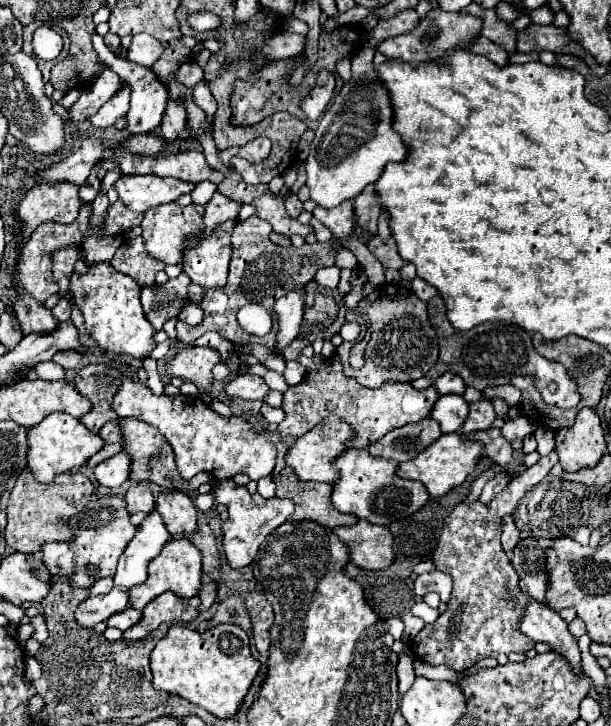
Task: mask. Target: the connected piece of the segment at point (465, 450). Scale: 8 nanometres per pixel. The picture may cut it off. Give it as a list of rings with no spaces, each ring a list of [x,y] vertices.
[[[448,433],[448,435],[440,435],[440,439],[436,439],[436,443],[432,443],[432,447],[426,447],[424,451],[420,451],[420,455],[416,455],[416,459],[410,459],[408,463],[400,463],[396,473],[404,479],[414,479],[414,481],[424,483],[424,487],[428,489],[428,493],[432,497],[442,497],[452,487],[460,485],[468,477],[468,473],[478,463],[480,455],[482,455],[480,443],[464,441],[460,433]]]

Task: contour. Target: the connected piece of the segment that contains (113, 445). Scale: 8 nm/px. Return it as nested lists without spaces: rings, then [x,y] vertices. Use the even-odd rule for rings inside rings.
[[[118,421],[106,423],[106,425],[98,431],[98,435],[100,435],[100,439],[104,439],[104,447],[102,447],[92,459],[88,459],[88,463],[86,463],[86,469],[88,469],[88,471],[92,471],[92,469],[94,469],[98,463],[102,463],[104,459],[108,459],[108,457],[120,453],[120,449],[122,449],[122,435],[120,435],[120,429],[118,429]]]

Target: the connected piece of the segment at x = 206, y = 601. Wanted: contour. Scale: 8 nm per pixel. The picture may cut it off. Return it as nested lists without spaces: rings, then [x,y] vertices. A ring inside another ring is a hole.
[[[204,575],[202,577],[202,587],[200,587],[200,591],[198,591],[198,597],[200,597],[200,611],[206,611],[214,601],[216,601],[216,583],[208,577],[208,575]]]

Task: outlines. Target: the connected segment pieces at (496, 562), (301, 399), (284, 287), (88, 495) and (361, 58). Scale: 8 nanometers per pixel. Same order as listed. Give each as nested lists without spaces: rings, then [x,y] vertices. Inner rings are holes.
[[[556,451],[540,457],[536,465],[520,473],[516,479],[492,499],[490,505],[460,503],[448,519],[444,519],[438,547],[432,553],[432,561],[438,571],[448,573],[454,581],[448,611],[438,617],[436,623],[426,625],[414,639],[412,651],[420,661],[430,665],[448,665],[454,671],[464,671],[476,665],[484,657],[498,657],[500,653],[526,653],[534,649],[534,641],[518,631],[518,619],[526,603],[526,595],[520,589],[520,579],[510,563],[510,557],[500,545],[500,519],[512,515],[520,499],[540,483],[548,471],[558,463]]]
[[[334,355],[312,377],[306,377],[296,387],[288,387],[282,403],[286,417],[278,425],[278,433],[282,437],[286,435],[300,437],[306,431],[310,431],[314,425],[318,425],[326,415],[338,415],[346,419],[354,431],[354,437],[348,441],[348,447],[362,449],[378,441],[380,437],[384,437],[388,431],[396,427],[402,427],[406,423],[416,423],[428,417],[436,399],[438,399],[436,389],[416,391],[410,383],[384,383],[380,389],[368,389],[360,385],[356,379],[348,379],[342,371],[338,357]]]
[[[248,217],[246,221],[236,221],[236,225],[234,225],[234,229],[232,229],[234,255],[232,255],[232,261],[230,261],[228,283],[226,283],[224,287],[206,289],[206,293],[204,293],[204,297],[202,297],[202,301],[200,301],[200,309],[204,311],[204,319],[202,319],[200,325],[192,327],[192,325],[188,325],[188,323],[184,323],[184,321],[178,321],[178,323],[176,323],[176,335],[178,335],[178,341],[180,341],[180,343],[190,345],[190,343],[194,343],[200,335],[204,335],[206,331],[218,331],[224,339],[234,341],[234,343],[246,341],[244,331],[240,331],[240,327],[238,327],[238,323],[236,323],[236,311],[238,311],[242,305],[246,305],[246,301],[260,303],[260,305],[264,305],[268,311],[272,311],[274,301],[276,301],[278,297],[282,297],[288,289],[292,289],[296,283],[306,285],[306,283],[312,281],[312,277],[314,277],[314,273],[316,273],[318,269],[334,265],[334,247],[336,247],[336,245],[340,247],[340,243],[336,243],[336,239],[332,239],[332,243],[312,243],[312,245],[310,245],[310,243],[304,243],[302,247],[296,249],[296,247],[280,247],[280,245],[272,243],[272,241],[268,239],[270,231],[272,231],[270,223],[268,223],[268,221],[262,221],[262,219],[258,219],[258,217]]]
[[[24,469],[16,479],[16,485],[8,499],[8,525],[6,525],[6,545],[14,551],[36,553],[44,543],[68,541],[72,531],[68,529],[68,517],[80,513],[92,499],[94,485],[82,473],[64,473],[48,485],[32,479],[30,471]]]
[[[362,47],[352,57],[352,79],[344,83],[342,91],[336,95],[334,103],[328,107],[328,111],[322,115],[320,125],[316,129],[316,137],[310,145],[310,155],[306,159],[306,185],[310,189],[310,199],[318,207],[336,207],[342,201],[354,199],[366,185],[372,185],[384,171],[386,163],[390,161],[402,161],[406,157],[406,147],[400,139],[400,135],[392,129],[392,107],[388,91],[378,83],[376,73],[372,69],[372,47]]]

